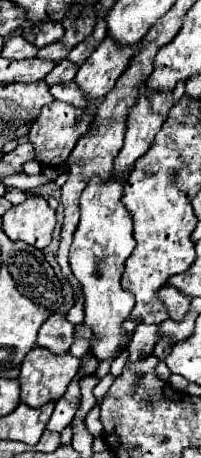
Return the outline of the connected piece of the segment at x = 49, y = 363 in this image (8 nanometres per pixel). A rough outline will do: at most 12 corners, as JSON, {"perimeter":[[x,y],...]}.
{"perimeter":[[34,347],[20,365],[22,403],[58,401],[80,359]]}

